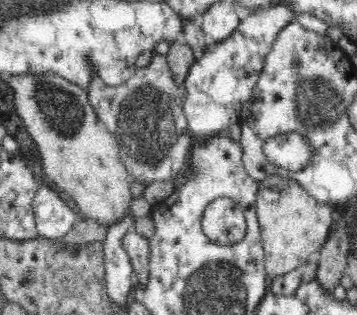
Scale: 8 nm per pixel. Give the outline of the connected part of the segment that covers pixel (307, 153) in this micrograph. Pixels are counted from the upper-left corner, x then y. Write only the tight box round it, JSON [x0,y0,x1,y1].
[264,133,312,172]

